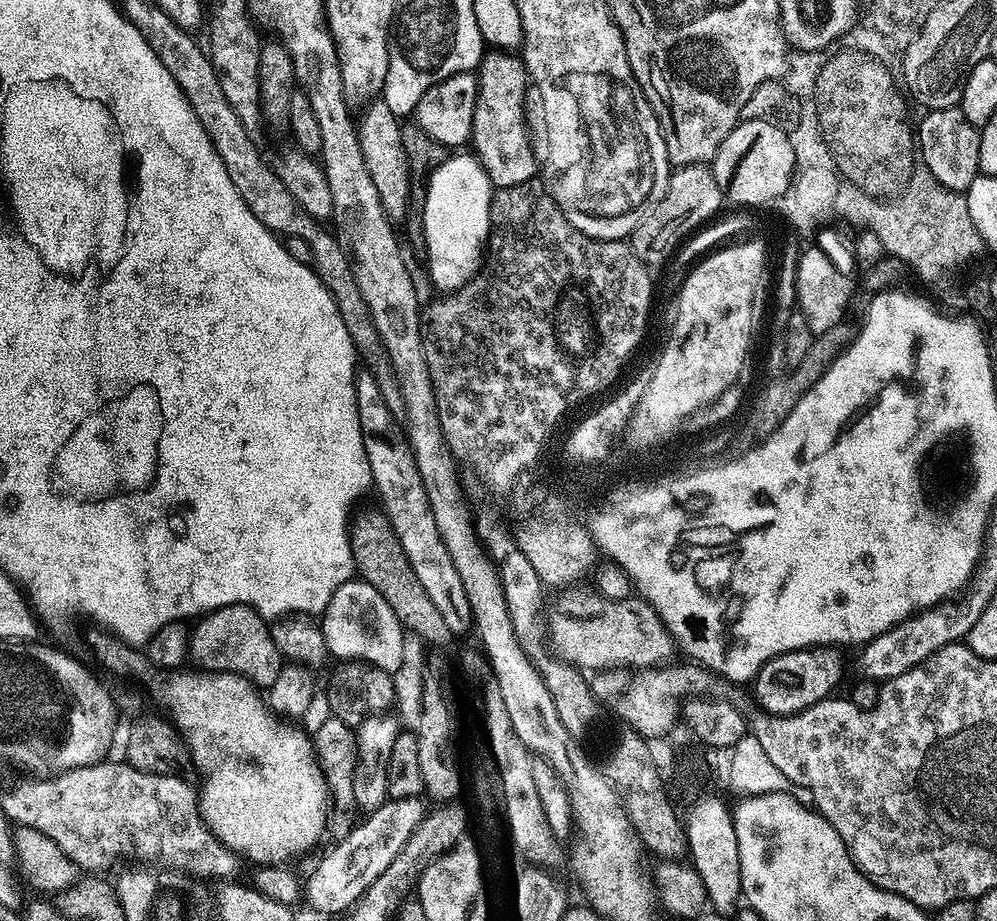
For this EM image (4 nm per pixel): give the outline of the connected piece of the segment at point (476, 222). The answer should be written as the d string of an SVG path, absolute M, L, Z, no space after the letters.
M460 154L449 155L447 160L442 161L442 163L432 172L432 175L428 178L428 183L426 185L426 191L428 193L424 196L424 212L422 211L422 219L424 221L424 238L425 238L425 248L426 253L426 265L428 269L428 279L430 281L431 287L433 289L440 291L440 294L451 294L459 290L463 284L469 284L476 273L480 271L482 267L482 261L486 256L486 245L488 243L488 237L492 231L492 194L493 187L490 182L490 178L486 174L486 170L480 164L479 159L475 155L469 154L469 156L456 156Z

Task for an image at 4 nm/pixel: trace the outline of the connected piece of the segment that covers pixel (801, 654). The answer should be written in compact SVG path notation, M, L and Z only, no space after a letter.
M836 646L799 648L767 660L754 681L757 702L769 712L768 716L773 718L793 716L820 700L829 699L844 676L844 660L840 657L840 652L841 649Z

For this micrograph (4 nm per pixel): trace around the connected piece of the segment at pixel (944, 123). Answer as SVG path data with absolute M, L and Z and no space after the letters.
M933 108L924 112L924 121L918 124L918 152L926 162L930 174L951 192L967 193L970 182L981 175L979 168L979 140L981 129L955 108Z

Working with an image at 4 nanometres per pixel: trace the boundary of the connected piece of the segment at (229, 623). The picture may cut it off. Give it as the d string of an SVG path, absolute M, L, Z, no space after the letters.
M244 603L215 608L195 621L187 637L187 659L197 669L212 672L233 672L244 676L257 689L266 690L278 678L282 657L272 637L269 621L263 620L255 608Z

